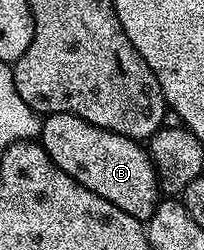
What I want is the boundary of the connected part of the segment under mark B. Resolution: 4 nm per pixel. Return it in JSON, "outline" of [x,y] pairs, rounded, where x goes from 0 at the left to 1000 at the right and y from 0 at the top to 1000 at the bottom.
{"outline":[[[245,456],[201,492],[191,564],[230,624],[250,624],[265,656],[309,688],[328,688],[328,704],[407,736],[407,752],[505,784],[505,800],[544,800],[564,832],[603,832],[603,848],[662,864],[686,888],[725,892],[779,804],[770,680],[730,636],[725,596],[676,556],[583,544],[363,456]]]}

